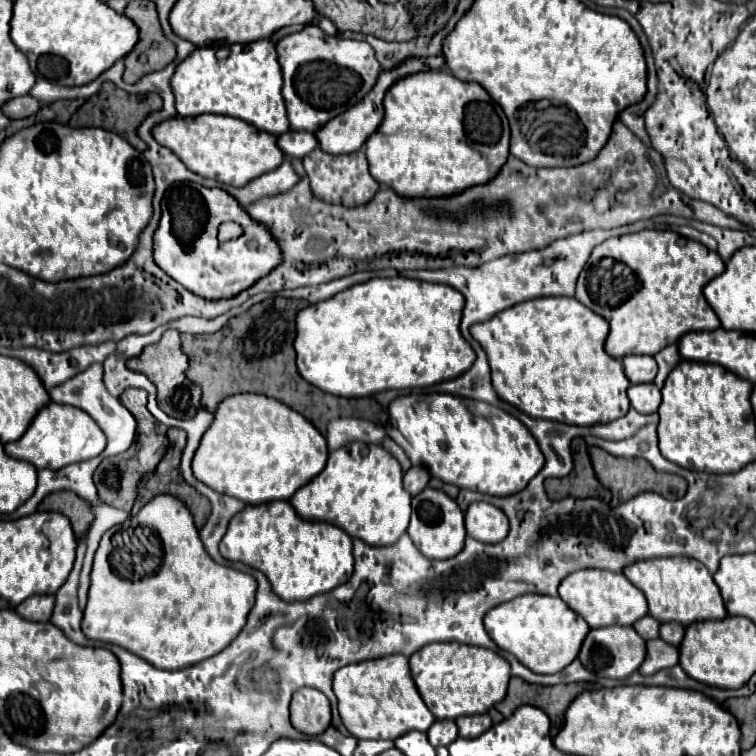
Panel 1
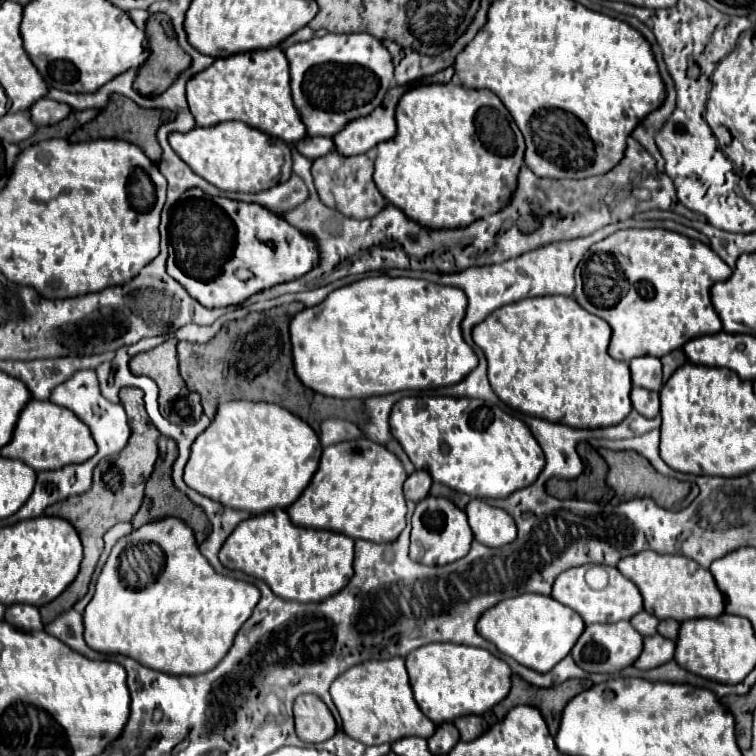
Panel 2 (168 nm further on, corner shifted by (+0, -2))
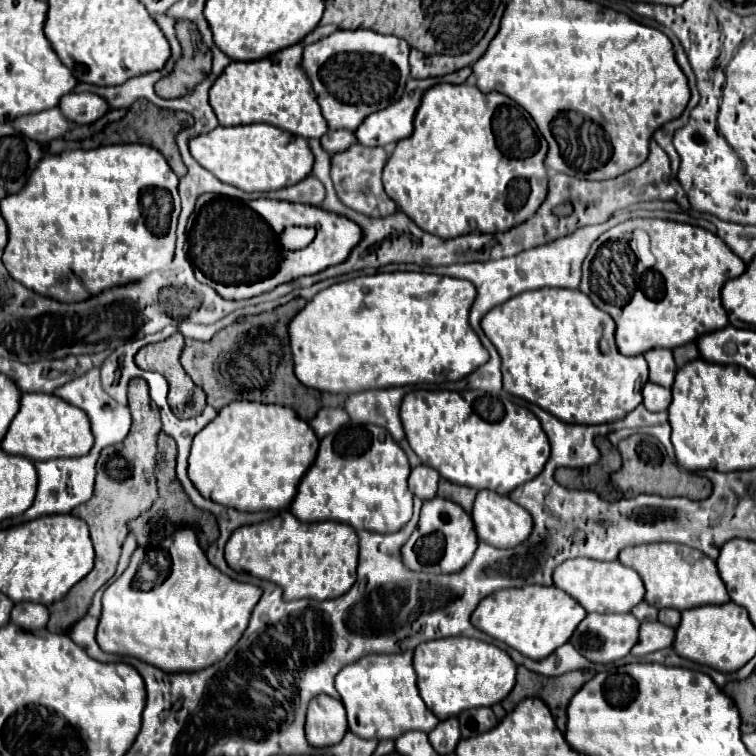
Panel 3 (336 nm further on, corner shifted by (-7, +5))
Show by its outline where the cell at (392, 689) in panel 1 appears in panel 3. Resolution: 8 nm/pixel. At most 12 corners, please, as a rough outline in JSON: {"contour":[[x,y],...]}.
{"contour":[[368,655],[336,675],[364,739],[430,733],[440,719],[410,657]]}

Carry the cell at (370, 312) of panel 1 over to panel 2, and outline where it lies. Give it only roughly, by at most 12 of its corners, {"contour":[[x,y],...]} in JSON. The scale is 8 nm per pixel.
{"contour":[[363,278],[291,320],[299,380],[369,398],[451,386],[465,292]]}

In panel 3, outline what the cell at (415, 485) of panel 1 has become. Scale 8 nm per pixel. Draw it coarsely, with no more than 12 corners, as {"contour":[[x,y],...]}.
{"contour":[[418,465],[408,477],[416,497],[436,497],[440,475],[428,465]]}

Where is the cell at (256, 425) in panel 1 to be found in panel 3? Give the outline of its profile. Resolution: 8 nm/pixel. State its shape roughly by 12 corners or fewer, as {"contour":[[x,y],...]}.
{"contour":[[234,401],[192,443],[202,497],[288,507],[318,437],[292,409]]}

